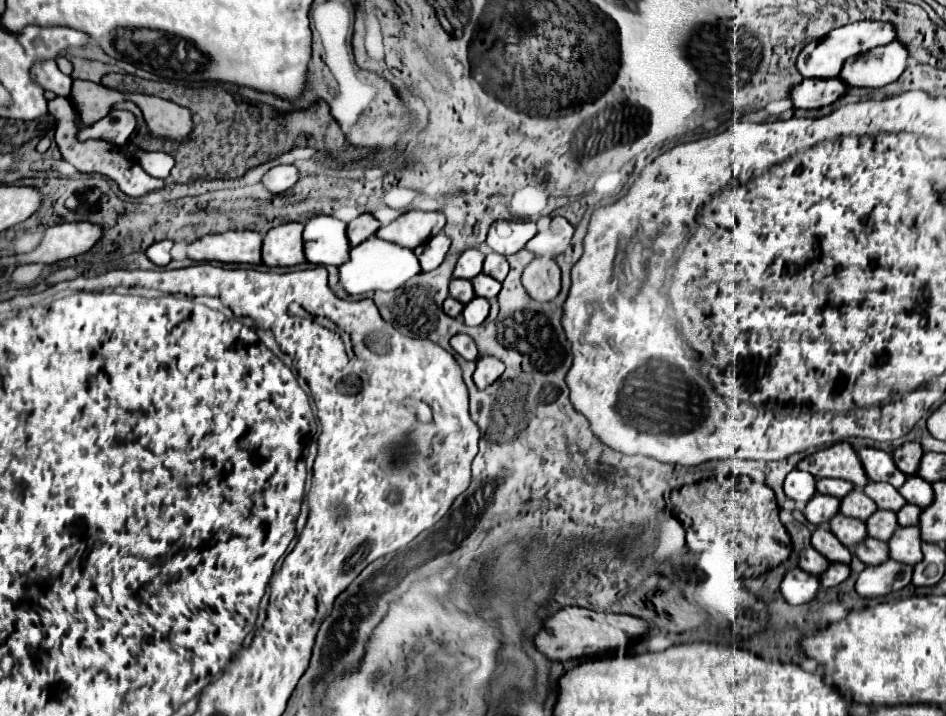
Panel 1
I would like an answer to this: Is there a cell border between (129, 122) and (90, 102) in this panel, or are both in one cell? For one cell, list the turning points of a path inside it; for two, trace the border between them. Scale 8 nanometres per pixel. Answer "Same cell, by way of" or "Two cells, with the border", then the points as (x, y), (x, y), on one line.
Two cells, with the border (76, 112), (80, 115), (82, 122), (90, 125), (101, 120), (112, 111)

